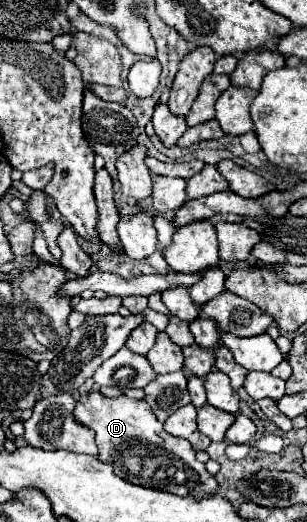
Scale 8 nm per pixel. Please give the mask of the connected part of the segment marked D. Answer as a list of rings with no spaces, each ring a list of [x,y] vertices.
[[[89,391],[75,403],[73,419],[95,431],[99,447],[97,459],[109,463],[113,473],[121,475],[121,479],[133,485],[153,487],[175,495],[191,495],[197,499],[215,493],[217,481],[205,471],[205,465],[195,459],[189,441],[165,433],[163,423],[151,413],[151,407],[145,401],[135,401],[125,395],[105,397],[99,391]]]

